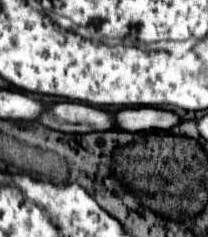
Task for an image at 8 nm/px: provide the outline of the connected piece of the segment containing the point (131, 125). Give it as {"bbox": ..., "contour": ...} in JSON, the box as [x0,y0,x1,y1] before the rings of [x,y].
{"bbox":[115,107,181,131],"contour":[[[131,107],[131,109],[119,109],[115,111],[117,127],[123,131],[169,131],[175,125],[181,123],[181,117],[167,109],[143,109],[143,107]]]}

